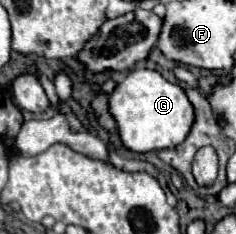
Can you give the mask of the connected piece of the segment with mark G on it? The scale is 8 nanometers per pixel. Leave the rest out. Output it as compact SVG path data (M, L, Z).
M147 68L129 72L129 76L115 86L109 96L109 112L115 118L123 146L137 154L175 148L185 140L193 124L193 106L189 104L185 90Z

